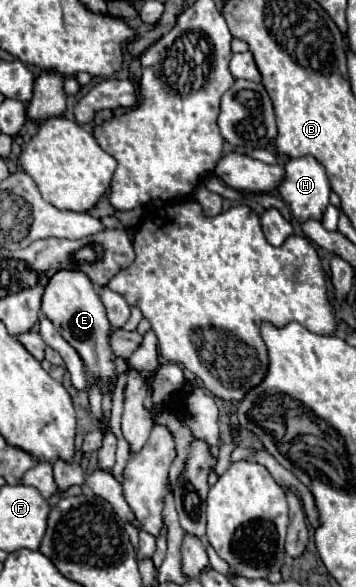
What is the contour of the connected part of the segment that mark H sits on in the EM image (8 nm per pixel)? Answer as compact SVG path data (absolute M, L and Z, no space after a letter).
M311 156L289 160L285 164L285 180L279 186L279 194L291 206L299 222L309 218L321 220L331 194L325 168Z

